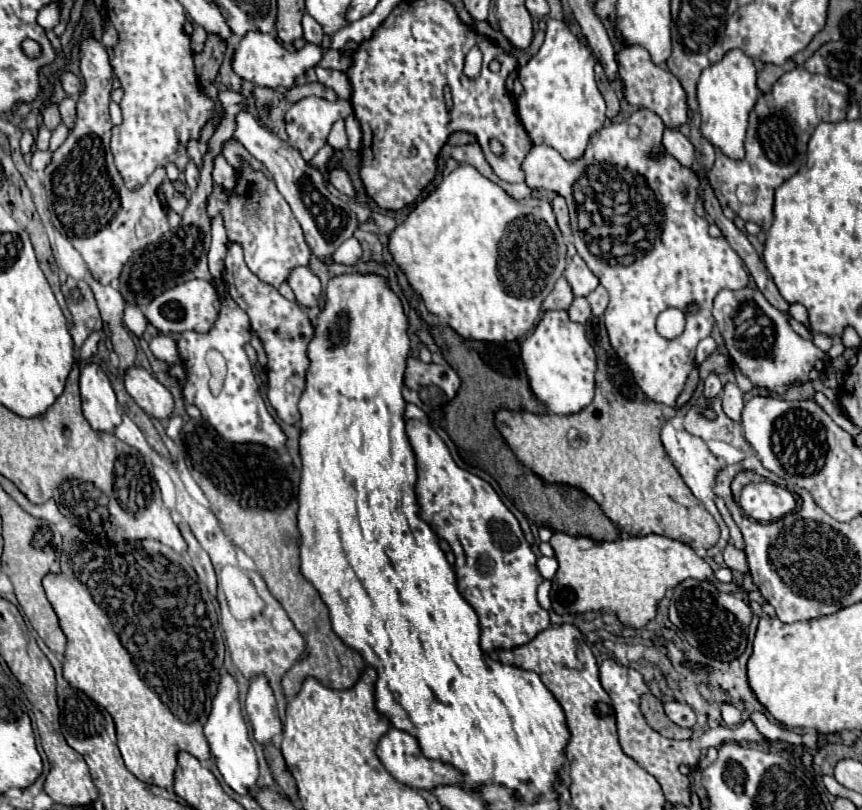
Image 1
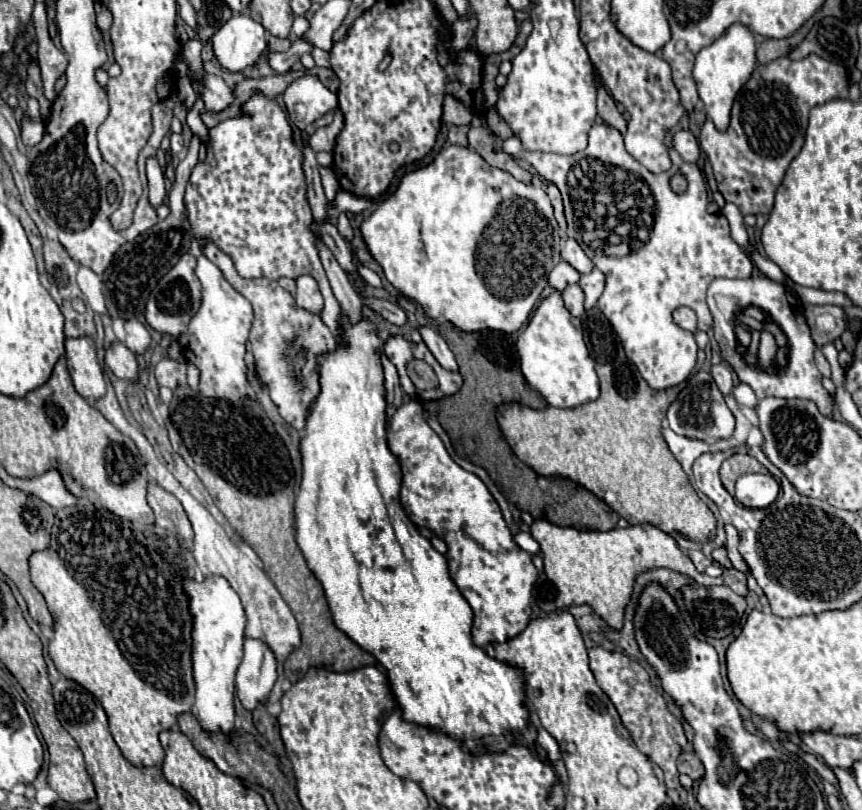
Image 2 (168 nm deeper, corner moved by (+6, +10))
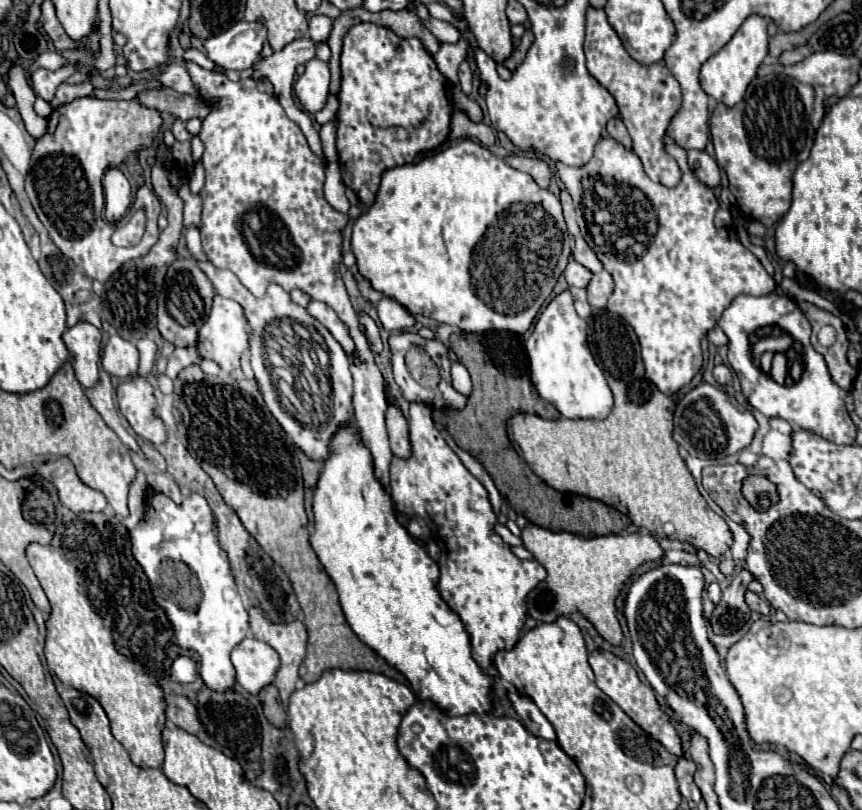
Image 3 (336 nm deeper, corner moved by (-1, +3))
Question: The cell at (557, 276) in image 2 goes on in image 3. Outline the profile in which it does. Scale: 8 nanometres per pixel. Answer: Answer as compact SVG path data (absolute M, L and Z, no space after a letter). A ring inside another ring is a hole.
M572 259L572 261L568 263L566 271L564 271L564 277L566 277L568 285L572 285L572 287L586 287L588 281L590 281L590 277L592 277L592 273L586 271L586 267L582 267L580 263L576 263L576 261Z

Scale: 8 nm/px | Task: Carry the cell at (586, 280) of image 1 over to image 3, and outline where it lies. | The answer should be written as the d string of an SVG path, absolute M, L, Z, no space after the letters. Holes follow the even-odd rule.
M582 237L576 239L576 247L574 247L572 255L574 255L574 259L576 259L580 265L584 265L588 271L592 271L592 273L602 271L602 263L598 261L598 257L594 255L594 251L586 245L586 241L584 241Z

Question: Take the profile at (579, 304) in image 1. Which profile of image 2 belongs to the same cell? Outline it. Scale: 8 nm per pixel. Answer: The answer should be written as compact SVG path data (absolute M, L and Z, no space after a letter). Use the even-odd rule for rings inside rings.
M571 284L563 290L563 300L565 300L565 306L567 310L573 314L573 316L583 316L583 290L579 288L579 284Z

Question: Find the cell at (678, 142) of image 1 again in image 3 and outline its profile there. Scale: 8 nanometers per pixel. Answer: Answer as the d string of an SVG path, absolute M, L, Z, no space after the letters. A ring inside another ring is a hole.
M690 149L688 163L690 163L690 169L694 171L694 175L700 181L704 181L708 187L716 187L720 183L720 169L718 169L716 161L706 151Z

